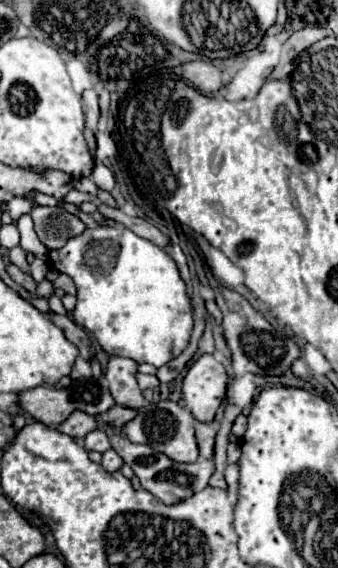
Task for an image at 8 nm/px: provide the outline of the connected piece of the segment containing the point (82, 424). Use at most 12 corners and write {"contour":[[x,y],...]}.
{"contour":[[74,411],[58,425],[60,433],[84,439],[96,429],[94,417]]}

